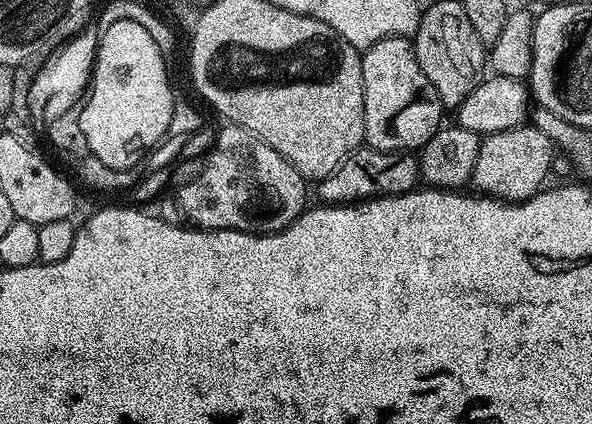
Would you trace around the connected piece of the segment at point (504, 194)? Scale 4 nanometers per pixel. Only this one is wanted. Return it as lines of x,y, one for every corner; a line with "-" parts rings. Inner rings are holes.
524,125
498,131
483,139
471,183
476,192
490,195
493,199
522,203
524,199
532,199
537,192
544,190
555,155
555,144
545,133
541,133
541,129

